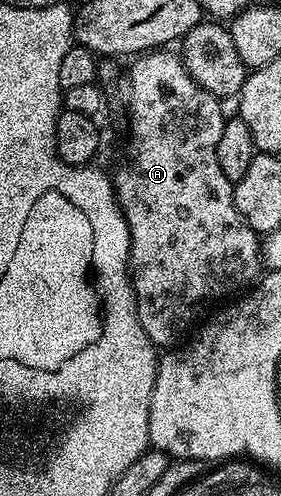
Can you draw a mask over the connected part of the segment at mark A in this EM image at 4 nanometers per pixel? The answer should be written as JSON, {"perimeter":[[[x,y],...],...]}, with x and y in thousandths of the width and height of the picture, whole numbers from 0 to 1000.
{"perimeter":[[[534,101],[491,111],[484,119],[463,127],[477,129],[463,133],[459,145],[452,137],[452,161],[459,153],[463,234],[459,333],[452,333],[448,339],[423,341],[416,355],[409,353],[416,407],[431,413],[431,429],[445,435],[445,446],[459,458],[463,494],[452,532],[466,542],[473,595],[488,601],[495,657],[509,657],[523,681],[548,698],[577,698],[573,694],[601,694],[587,698],[626,696],[633,692],[633,688],[626,690],[630,675],[658,667],[669,671],[676,663],[733,635],[726,629],[737,627],[769,605],[786,605],[797,597],[815,595],[815,599],[826,599],[861,585],[883,583],[936,548],[932,478],[893,456],[879,456],[879,448],[851,431],[851,423],[836,411],[836,399],[829,397],[833,365],[815,363],[808,351],[794,351],[794,341],[779,335],[779,310],[772,308],[779,302],[779,270],[794,270],[794,254],[808,240],[804,228],[786,228],[790,204],[776,200],[776,196],[754,194],[737,181],[722,181],[722,173],[694,167],[680,157],[680,149],[658,137],[658,127],[648,125],[641,111],[633,111],[626,103],[601,103],[616,101]]]}

